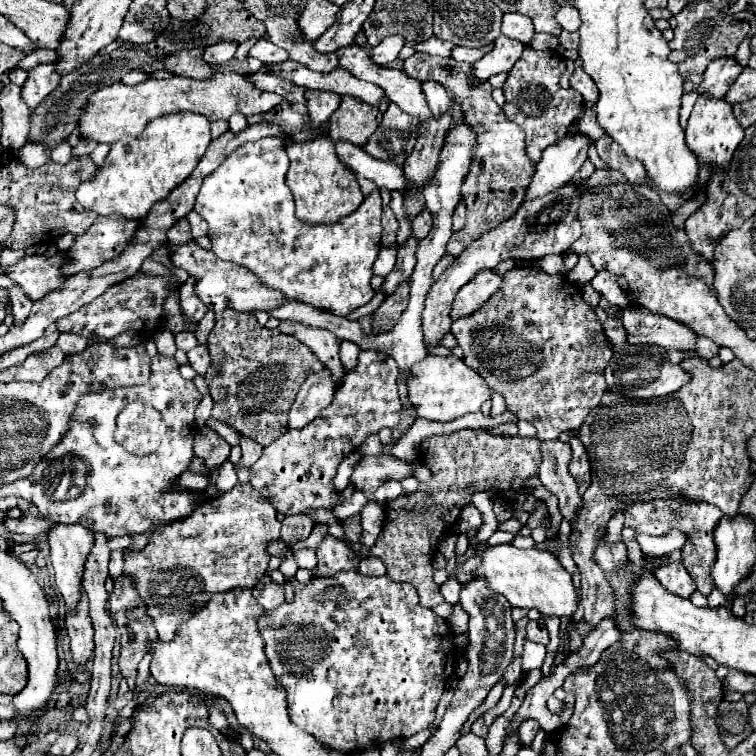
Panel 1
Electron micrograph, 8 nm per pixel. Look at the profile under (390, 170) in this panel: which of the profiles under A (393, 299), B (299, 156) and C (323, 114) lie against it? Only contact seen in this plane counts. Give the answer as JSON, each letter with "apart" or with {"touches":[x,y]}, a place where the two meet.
{"A":"apart","B":{"touches":[342,162]},"C":"apart"}

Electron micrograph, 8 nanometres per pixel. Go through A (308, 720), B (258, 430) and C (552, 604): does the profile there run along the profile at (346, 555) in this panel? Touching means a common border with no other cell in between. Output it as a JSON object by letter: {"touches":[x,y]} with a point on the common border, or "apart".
{"A":{"touches":[335,575]},"B":"apart","C":"apart"}

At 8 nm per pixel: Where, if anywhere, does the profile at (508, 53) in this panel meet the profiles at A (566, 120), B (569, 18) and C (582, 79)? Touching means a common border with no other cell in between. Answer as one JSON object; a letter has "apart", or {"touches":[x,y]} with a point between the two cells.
{"A":{"touches":[517,59]},"B":"apart","C":"apart"}

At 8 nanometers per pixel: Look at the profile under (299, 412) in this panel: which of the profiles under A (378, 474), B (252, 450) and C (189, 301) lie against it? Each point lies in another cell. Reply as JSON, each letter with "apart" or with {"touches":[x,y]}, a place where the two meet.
{"A":"apart","B":"apart","C":"apart"}

